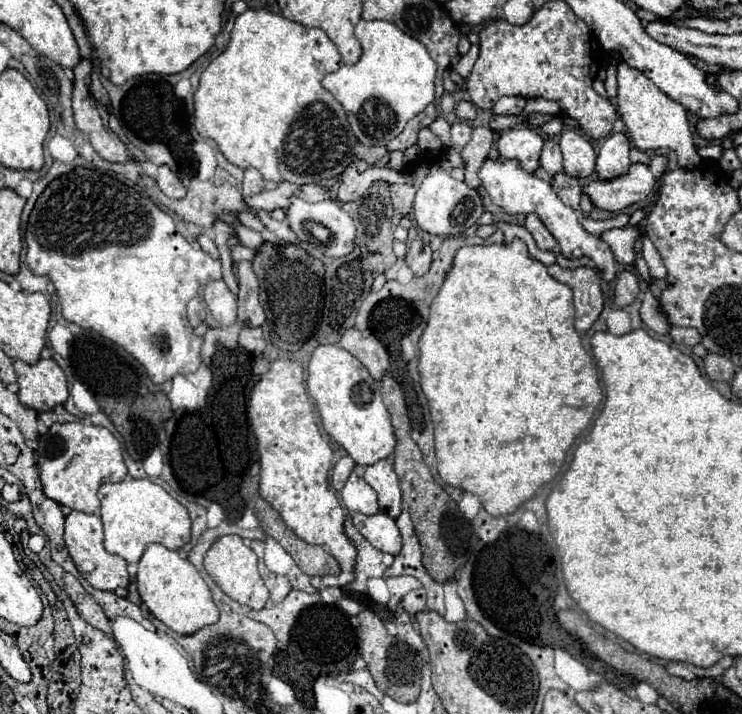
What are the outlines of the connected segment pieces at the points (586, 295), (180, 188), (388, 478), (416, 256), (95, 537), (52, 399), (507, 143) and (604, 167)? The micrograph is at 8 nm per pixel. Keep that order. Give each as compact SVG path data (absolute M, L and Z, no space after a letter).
M554 263L548 267L548 271L554 279L570 285L570 289L574 291L576 331L586 333L602 311L602 289L596 269L592 267L562 269L558 263Z
M166 165L160 167L158 177L156 177L156 183L158 183L158 187L162 189L162 193L164 193L166 197L182 199L182 197L186 195L186 187L182 185L182 181L180 181Z
M380 459L378 463L368 465L364 479L378 493L380 509L396 519L402 511L402 495L400 495L400 479L394 473L392 463L388 459Z
M414 239L410 243L410 249L408 249L404 261L414 271L414 275L424 275L430 269L430 263L432 263L432 249L430 249L430 245L424 243L422 239Z
M72 511L66 517L64 523L64 543L68 547L68 553L72 557L72 561L76 563L76 569L86 577L86 581L102 591L116 591L116 587L128 587L130 583L130 575L126 569L126 561L118 555L112 555L104 549L102 545L102 521L100 515L88 515L82 511Z
M16 359L14 369L18 375L18 397L24 407L36 411L52 411L68 399L66 375L54 359L38 359L34 365Z
M530 127L508 129L498 139L498 151L502 157L516 157L522 169L534 173L540 167L540 151L544 147L544 139L538 131Z
M612 133L602 141L596 161L596 173L600 179L614 179L630 169L630 141L624 133Z

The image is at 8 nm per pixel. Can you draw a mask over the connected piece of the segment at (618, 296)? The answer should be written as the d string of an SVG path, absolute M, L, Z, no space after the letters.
M622 271L616 279L616 291L614 291L614 303L618 307L628 307L636 295L638 295L640 287L638 287L638 277L632 271Z

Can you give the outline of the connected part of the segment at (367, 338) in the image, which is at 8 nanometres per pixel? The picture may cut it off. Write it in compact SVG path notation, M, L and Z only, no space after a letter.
M354 327L346 329L342 333L340 347L344 347L354 357L358 357L362 361L362 365L366 365L366 369L370 371L372 379L376 379L376 381L380 381L382 375L390 367L388 353L386 353L384 345L374 335L364 335L362 331L358 331Z

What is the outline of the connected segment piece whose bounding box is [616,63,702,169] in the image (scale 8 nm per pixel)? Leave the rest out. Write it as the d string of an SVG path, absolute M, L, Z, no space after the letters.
M628 63L618 65L618 95L616 95L616 101L618 101L618 113L620 113L626 129L630 131L632 143L640 151L654 151L654 149L660 149L660 147L668 147L678 155L680 167L684 167L684 169L694 169L696 165L702 163L702 157L698 155L698 151L694 147L694 141L692 141L686 109L680 103L666 97L646 77L644 71L638 71L638 69L630 67Z

